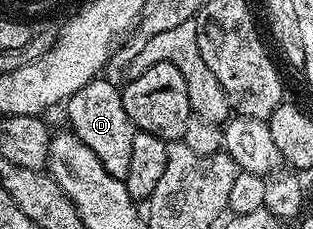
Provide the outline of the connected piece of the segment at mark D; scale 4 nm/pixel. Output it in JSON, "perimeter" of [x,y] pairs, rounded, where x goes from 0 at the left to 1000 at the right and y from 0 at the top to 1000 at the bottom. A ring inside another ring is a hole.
{"perimeter":[[[307,345],[272,362],[259,397],[246,397],[208,445],[214,528],[227,541],[217,550],[240,576],[246,607],[259,607],[259,624],[272,624],[272,642],[284,642],[284,659],[297,659],[310,694],[323,694],[323,729],[335,729],[348,764],[399,782],[412,764],[425,590],[438,568],[412,502],[399,502],[383,376],[329,349]]]}

